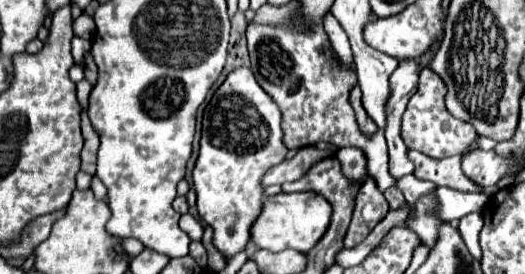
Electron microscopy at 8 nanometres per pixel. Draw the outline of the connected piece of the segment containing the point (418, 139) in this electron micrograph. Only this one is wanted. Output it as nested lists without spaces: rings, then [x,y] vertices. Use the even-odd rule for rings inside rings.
[[[425,68],[419,78],[419,88],[409,100],[409,106],[403,114],[401,138],[411,150],[419,150],[431,158],[445,158],[451,154],[463,154],[473,144],[477,134],[469,122],[449,114],[445,108],[445,84],[441,78],[437,78],[437,74],[433,74],[433,70]]]

